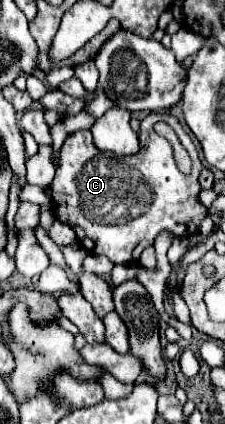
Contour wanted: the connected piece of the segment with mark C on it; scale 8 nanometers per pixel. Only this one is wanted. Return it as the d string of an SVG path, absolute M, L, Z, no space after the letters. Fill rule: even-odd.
M149 114L141 122L139 140L139 154L115 156L95 148L89 130L79 130L65 140L61 148L61 166L51 182L55 216L75 230L83 248L93 254L107 256L113 264L137 264L141 252L151 246L161 232L169 232L173 236L197 234L201 220L209 212L199 202L201 186L197 178L203 164L195 144L179 120L169 114ZM161 120L175 126L177 138L189 152L193 162L193 172L189 176L179 172L171 144L155 134L153 126Z

